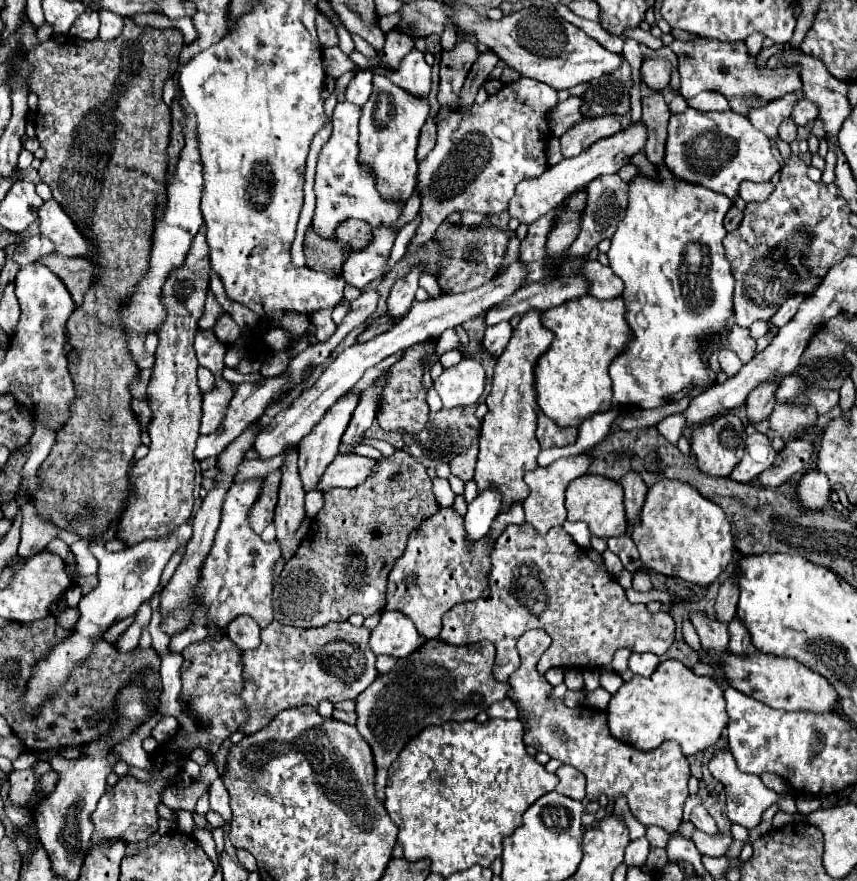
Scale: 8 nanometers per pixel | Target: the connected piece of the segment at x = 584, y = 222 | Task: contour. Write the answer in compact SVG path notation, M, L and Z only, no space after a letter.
M611 174L611 176L599 176L595 180L591 180L585 186L587 192L587 204L585 210L581 212L581 230L579 236L573 240L573 244L569 246L567 254L563 258L575 258L575 256L587 256L591 248L595 248L601 240L605 238L613 238L617 224L625 218L625 210L627 210L627 192L629 192L629 184L623 182L619 178L619 174Z

